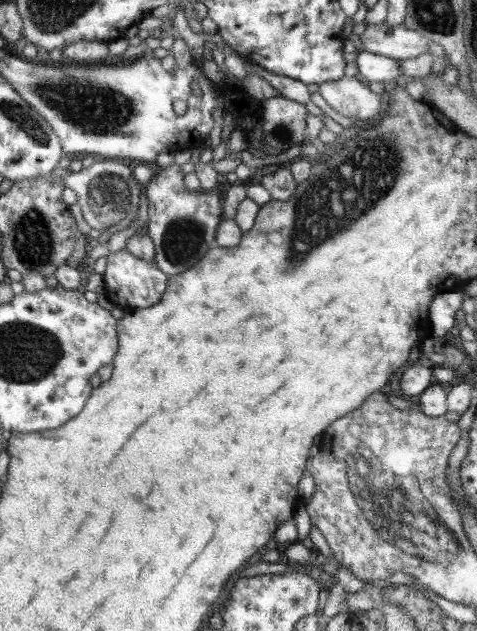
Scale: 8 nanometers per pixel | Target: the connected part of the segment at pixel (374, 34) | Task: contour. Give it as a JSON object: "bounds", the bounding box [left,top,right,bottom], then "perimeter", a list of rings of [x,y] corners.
{"bounds":[361,25,429,61],"perimeter":[[[368,25],[361,35],[361,50],[394,58],[396,61],[416,58],[429,50],[428,39],[403,25]]]}

